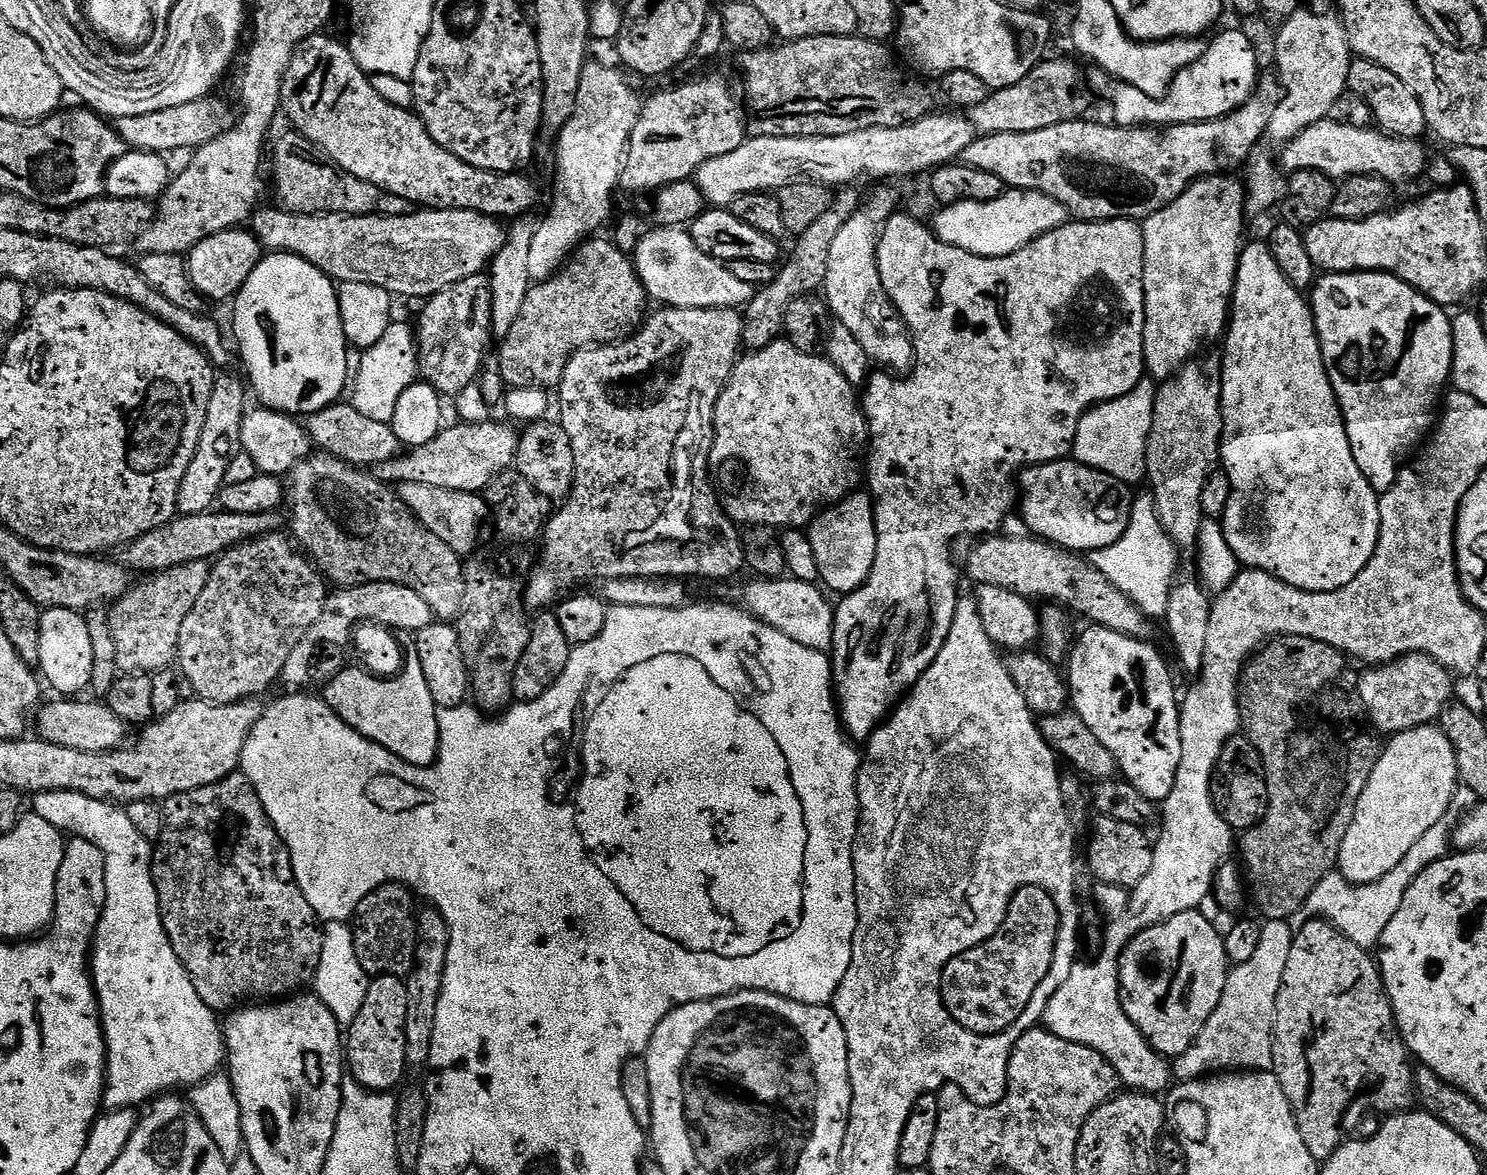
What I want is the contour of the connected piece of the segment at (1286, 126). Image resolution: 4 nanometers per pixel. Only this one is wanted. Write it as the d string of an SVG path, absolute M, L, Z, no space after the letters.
M1300 6L1285 24L1279 25L1275 71L1278 73L1282 95L1278 110L1274 110L1270 118L1268 136L1271 139L1279 142L1293 140L1311 124L1328 119L1330 106L1338 102L1348 87L1354 53L1348 44L1348 32L1344 28L1343 19L1335 11L1332 12L1311 12Z

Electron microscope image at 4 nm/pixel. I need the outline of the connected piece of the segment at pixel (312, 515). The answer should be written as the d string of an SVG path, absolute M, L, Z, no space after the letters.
M322 451L306 457L301 464L295 464L290 479L292 481L286 484L286 508L291 524L293 520L291 535L295 543L311 557L317 569L333 585L336 583L337 589L378 582L410 586L410 590L418 593L426 601L426 606L430 606L437 621L455 621L458 610L462 610L465 561L450 550L438 534L430 534L430 530L422 526L420 519L401 502L389 485L381 482L371 471Z

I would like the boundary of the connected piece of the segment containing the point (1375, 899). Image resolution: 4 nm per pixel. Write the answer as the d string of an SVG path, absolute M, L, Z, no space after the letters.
M1448 818L1430 826L1430 830L1426 830L1426 834L1422 834L1422 838L1418 838L1417 844L1407 852L1406 858L1402 858L1402 862L1398 862L1390 874L1378 878L1378 882L1373 884L1352 884L1339 871L1327 872L1322 882L1310 890L1310 898L1306 898L1302 909L1303 915L1328 921L1362 949L1375 949L1386 926L1390 926L1390 918L1398 914L1398 906L1402 906L1402 898L1406 898L1406 890L1410 890L1418 874L1427 870L1435 860L1443 860L1449 855L1453 827L1453 821Z

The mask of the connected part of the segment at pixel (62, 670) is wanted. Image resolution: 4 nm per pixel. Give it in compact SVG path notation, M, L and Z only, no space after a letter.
M64 607L45 609L41 613L40 629L42 637L38 668L45 676L43 679L48 680L57 695L66 698L81 695L80 692L84 690L86 692L92 683L94 654L84 616Z

